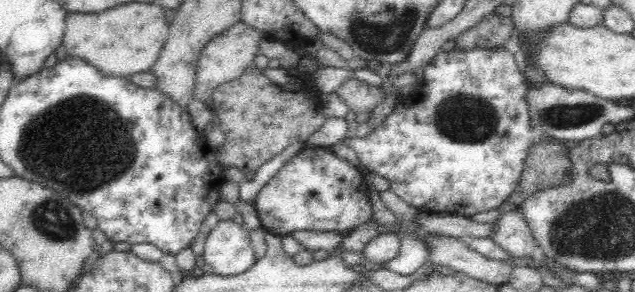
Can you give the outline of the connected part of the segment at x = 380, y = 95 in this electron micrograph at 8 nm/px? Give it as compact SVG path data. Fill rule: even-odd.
M349 79L338 88L337 94L352 113L369 113L383 103L387 95L380 88L370 86L365 81Z

